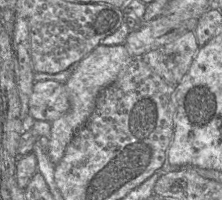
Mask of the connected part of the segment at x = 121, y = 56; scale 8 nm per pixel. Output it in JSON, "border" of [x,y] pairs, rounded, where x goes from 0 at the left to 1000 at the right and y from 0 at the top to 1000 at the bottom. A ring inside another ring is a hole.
{"border":[[[559,215],[505,230],[450,220],[338,325],[324,370],[288,415],[311,470],[315,545],[293,575],[230,610],[207,770],[234,815],[252,825],[275,800],[302,725],[410,580],[441,475],[523,400],[595,295]]]}

